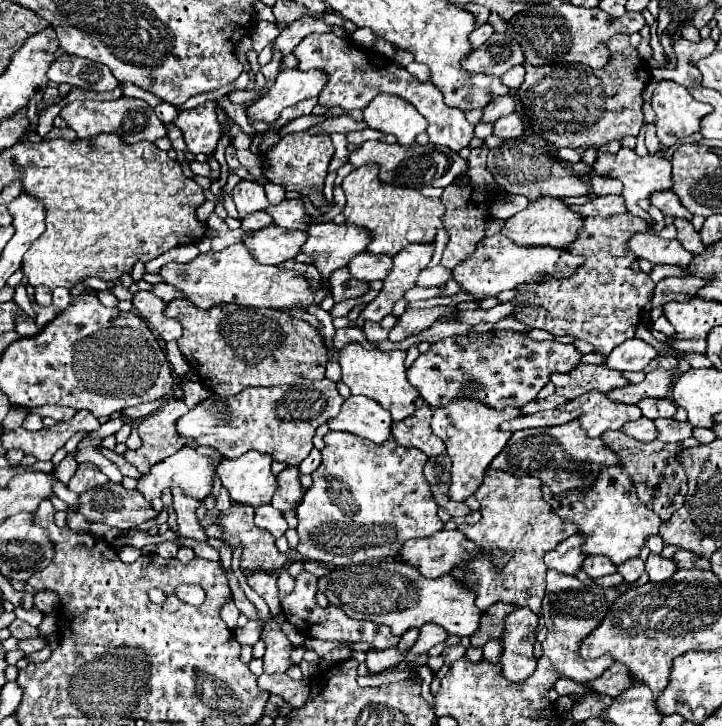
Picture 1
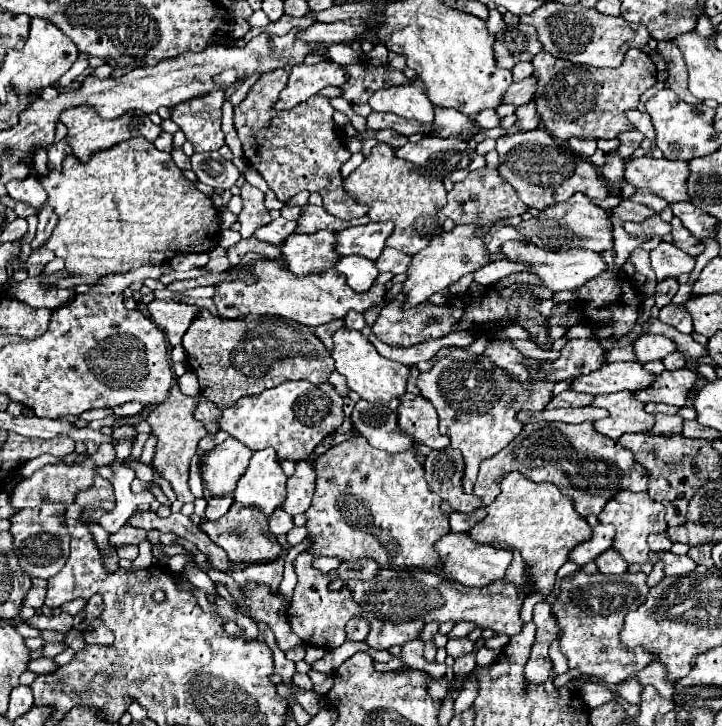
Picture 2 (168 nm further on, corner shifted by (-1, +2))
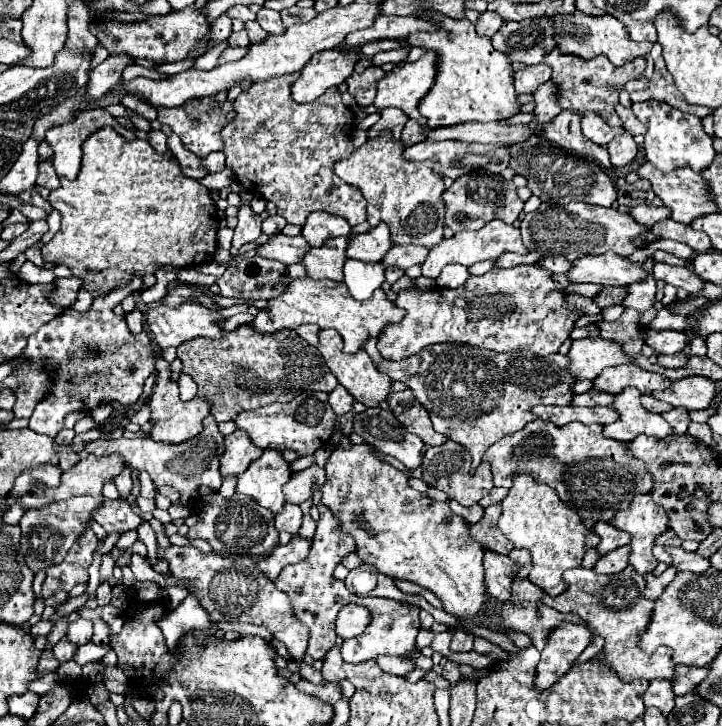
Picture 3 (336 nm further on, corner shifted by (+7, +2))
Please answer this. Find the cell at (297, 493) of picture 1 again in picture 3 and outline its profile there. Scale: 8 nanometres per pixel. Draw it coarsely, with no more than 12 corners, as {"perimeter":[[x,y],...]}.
{"perimeter":[[317,465],[293,473],[283,487],[285,501],[295,505],[313,497],[327,481]]}

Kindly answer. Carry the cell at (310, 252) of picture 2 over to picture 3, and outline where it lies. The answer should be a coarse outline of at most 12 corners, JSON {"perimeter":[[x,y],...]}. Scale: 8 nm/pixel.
{"perimeter":[[351,237],[309,249],[303,265],[311,279],[343,281]]}

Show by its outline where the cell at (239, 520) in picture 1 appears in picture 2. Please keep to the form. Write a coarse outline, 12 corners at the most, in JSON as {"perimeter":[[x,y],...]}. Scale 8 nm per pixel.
{"perimeter":[[233,503],[199,525],[235,565],[275,561],[267,515]]}

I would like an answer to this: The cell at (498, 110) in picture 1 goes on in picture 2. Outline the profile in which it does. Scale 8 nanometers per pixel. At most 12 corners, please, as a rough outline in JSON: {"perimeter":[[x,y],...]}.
{"perimeter":[[535,79],[513,83],[503,103],[521,107],[535,93]]}

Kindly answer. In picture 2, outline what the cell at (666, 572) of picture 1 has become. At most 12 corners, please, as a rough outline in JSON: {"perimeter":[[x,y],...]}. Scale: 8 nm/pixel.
{"perimeter":[[659,553],[665,575],[685,575],[697,565],[687,555]]}

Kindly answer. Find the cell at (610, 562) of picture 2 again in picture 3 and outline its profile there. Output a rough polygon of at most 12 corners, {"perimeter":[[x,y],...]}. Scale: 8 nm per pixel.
{"perimeter":[[629,547],[603,555],[593,567],[603,575],[621,573],[629,565]]}

